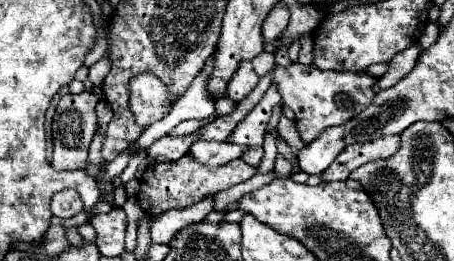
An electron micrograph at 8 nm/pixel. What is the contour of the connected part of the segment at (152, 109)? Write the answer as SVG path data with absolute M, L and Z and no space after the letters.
M141 73L131 79L131 111L139 125L149 127L169 113L169 91L161 79L151 73Z

